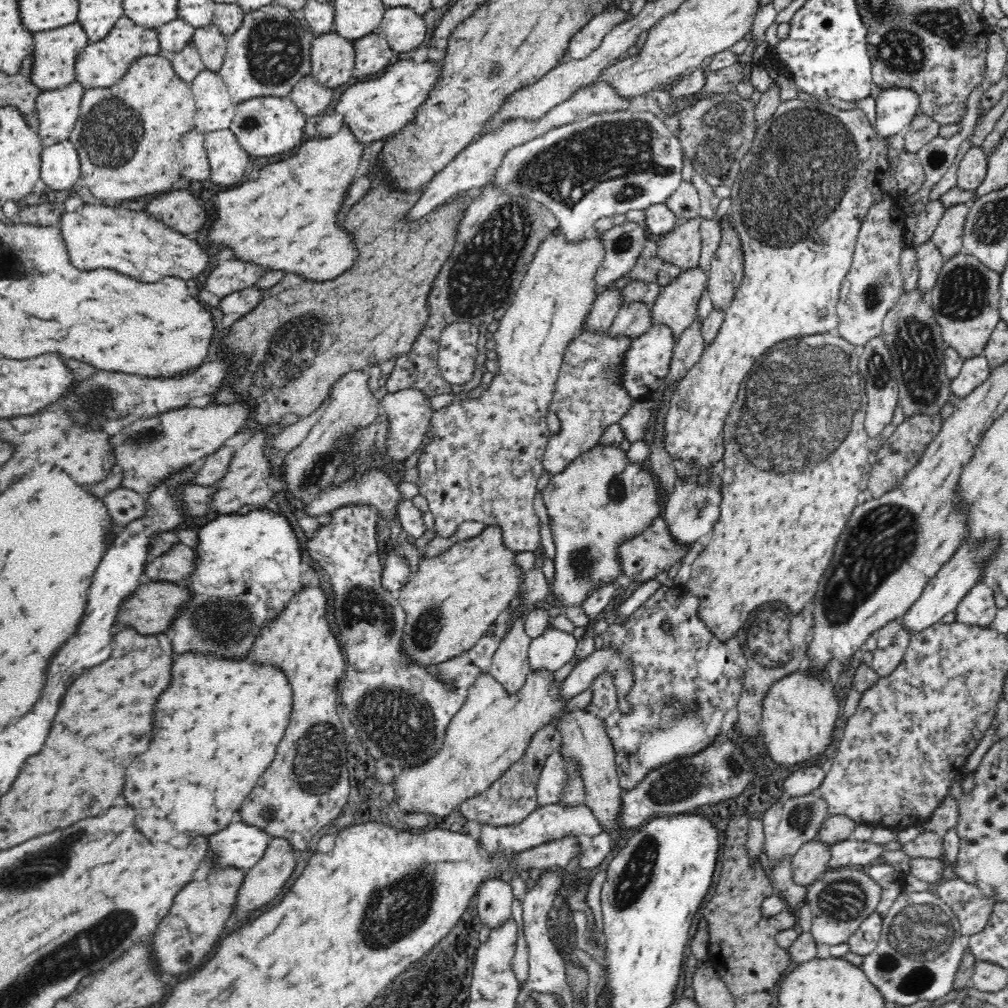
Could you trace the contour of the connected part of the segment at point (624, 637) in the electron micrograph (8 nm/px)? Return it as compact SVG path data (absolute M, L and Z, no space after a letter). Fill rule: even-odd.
M663 585L630 615L624 616L622 622L608 624L601 638L602 648L614 649L632 673L632 686L624 696L630 710L623 713L618 708L614 675L604 670L596 674L596 678L590 682L590 702L582 711L588 711L602 719L606 735L616 751L615 761L620 786L624 791L631 791L650 771L669 765L676 759L694 756L714 743L714 738L722 732L724 714L739 704L744 692L742 680L747 659L738 643L737 634L728 642L720 642L710 633L710 629L702 624L702 619L698 617L698 597L686 590L680 592L676 600L670 603L670 588ZM664 620L671 622L671 633L662 631L660 624Z

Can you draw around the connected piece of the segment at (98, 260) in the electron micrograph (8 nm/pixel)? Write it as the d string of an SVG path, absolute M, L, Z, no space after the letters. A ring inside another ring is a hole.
M80 204L74 211L64 212L60 222L59 228L70 262L78 270L114 268L120 274L138 278L142 282L156 282L164 276L176 276L184 280L194 278L202 274L210 262L210 256L198 242L176 230L170 230L162 222L150 218L146 212Z

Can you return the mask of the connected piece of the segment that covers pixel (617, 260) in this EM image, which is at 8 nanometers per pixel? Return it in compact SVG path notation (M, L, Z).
M625 222L598 235L604 247L604 260L594 276L600 287L611 284L626 275L636 264L647 241L646 228L642 224Z

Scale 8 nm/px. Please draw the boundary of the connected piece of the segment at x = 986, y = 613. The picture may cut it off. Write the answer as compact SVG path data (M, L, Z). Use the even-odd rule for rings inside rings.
M980 582L956 606L954 621L964 625L988 627L994 622L997 612L993 591Z

